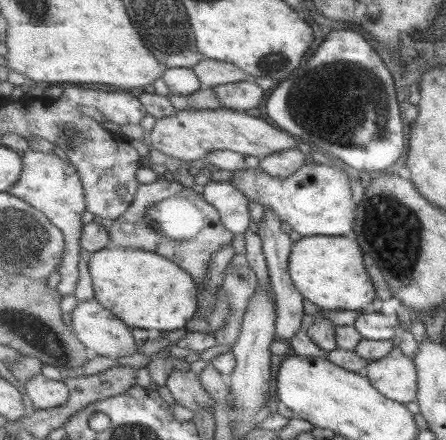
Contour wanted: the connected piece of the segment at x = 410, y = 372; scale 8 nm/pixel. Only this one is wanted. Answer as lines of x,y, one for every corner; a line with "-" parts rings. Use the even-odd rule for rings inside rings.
395,347
386,358
371,361
365,375
386,398
402,404
418,401
418,368
400,347

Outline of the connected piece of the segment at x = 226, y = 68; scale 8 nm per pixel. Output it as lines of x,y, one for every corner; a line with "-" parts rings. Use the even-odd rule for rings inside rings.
209,57
203,59
194,69
201,79
203,88
252,79
251,75
240,66

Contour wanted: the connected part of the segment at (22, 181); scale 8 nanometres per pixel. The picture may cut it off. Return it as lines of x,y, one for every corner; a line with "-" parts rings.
31,148
22,153
24,168
19,179
9,193
18,196
31,203
37,210
44,212
51,222
55,223
65,235
66,251
64,252
62,264
60,266
61,281
57,289
62,296
73,295
73,290
77,288
79,280
79,258
81,258
80,236
83,230
83,220
81,214
88,210
86,190
83,186
82,178
78,170
73,167
73,163
67,160
66,155
62,152
47,154

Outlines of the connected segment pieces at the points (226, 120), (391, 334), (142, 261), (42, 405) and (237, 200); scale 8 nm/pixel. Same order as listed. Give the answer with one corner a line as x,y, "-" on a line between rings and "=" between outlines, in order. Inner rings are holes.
221,107
178,110
174,115
158,118
149,131
149,142
166,155
188,164
200,164
210,152
217,150
232,150
252,157
258,156
263,160
270,154
297,148
303,140
286,130
275,128
263,118
251,116
245,111
=
373,310
361,312
354,321
363,339
391,340
399,335
401,322
396,314
385,315
=
108,247
92,253
88,262
94,298
129,327
172,331
185,328
199,312
200,291
195,279
177,262
137,248
=
39,374
25,388
38,410
61,407
70,401
70,389
65,379
57,382
=
210,180
199,190
213,206
218,208
222,214
222,221
226,223
226,227
231,232
236,235
247,232
249,224
253,222
251,208
249,208
250,198
242,190
239,190
238,186
235,186
231,180

